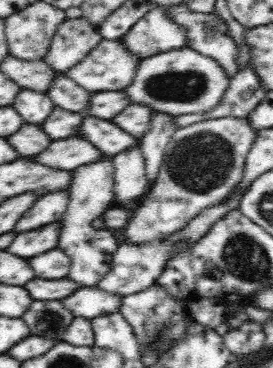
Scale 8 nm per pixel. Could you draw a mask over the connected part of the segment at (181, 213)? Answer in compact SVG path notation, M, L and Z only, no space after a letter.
M208 117L176 129L166 147L166 159L159 169L158 179L131 211L131 220L125 225L124 242L138 245L164 239L229 196L242 181L257 131L247 118L237 117Z

